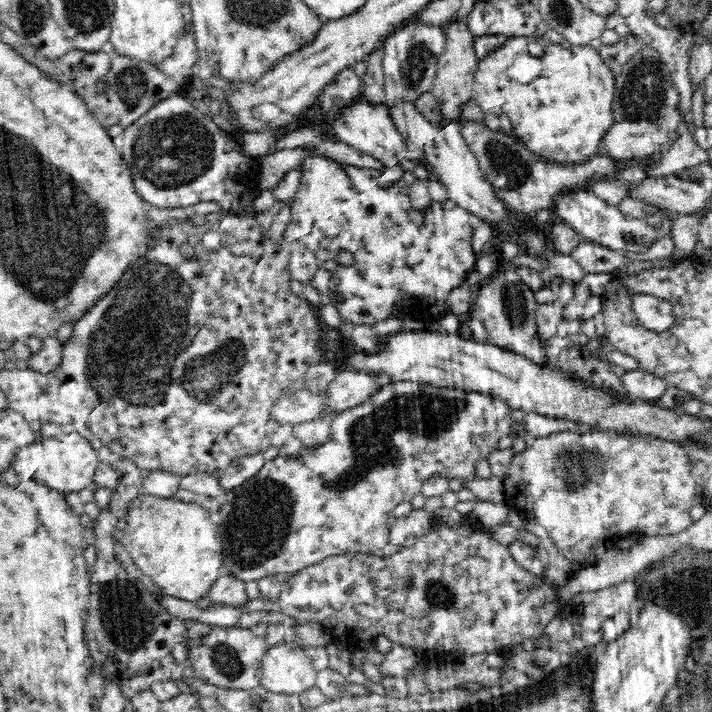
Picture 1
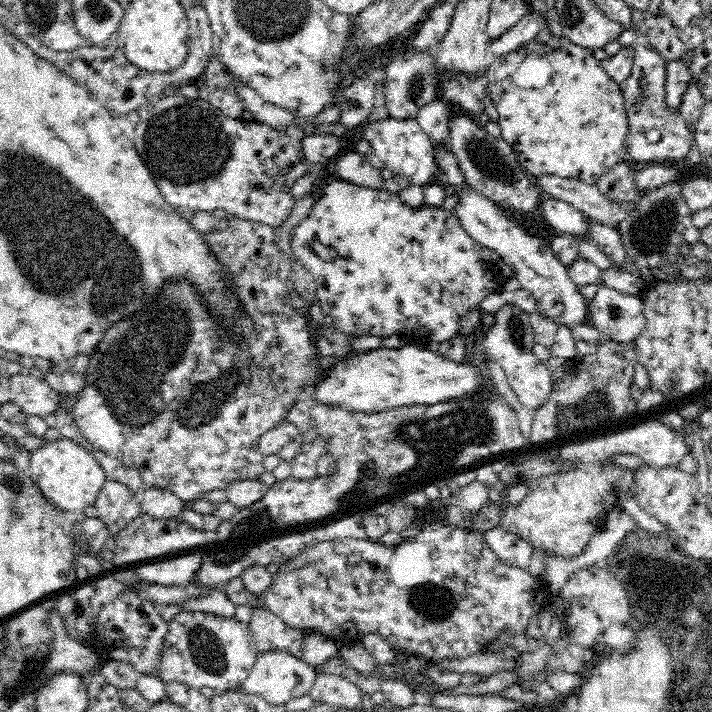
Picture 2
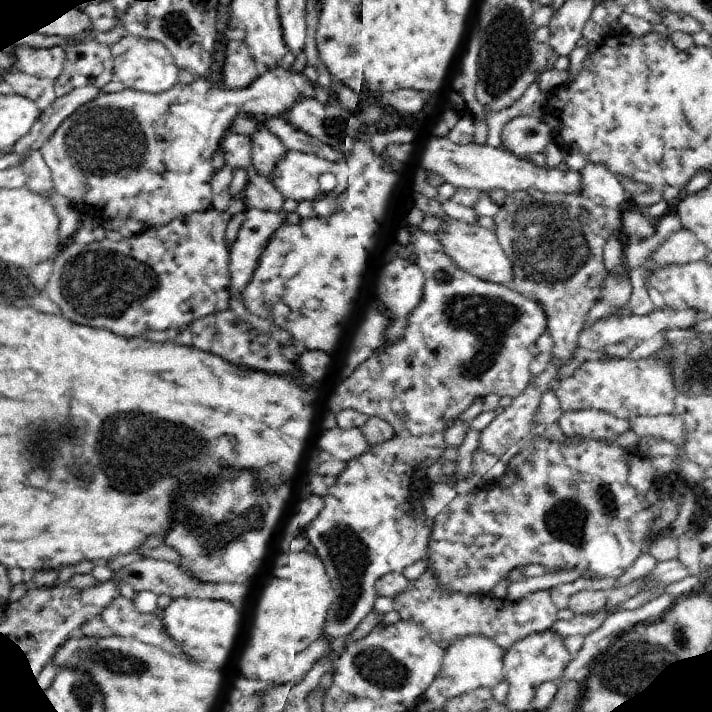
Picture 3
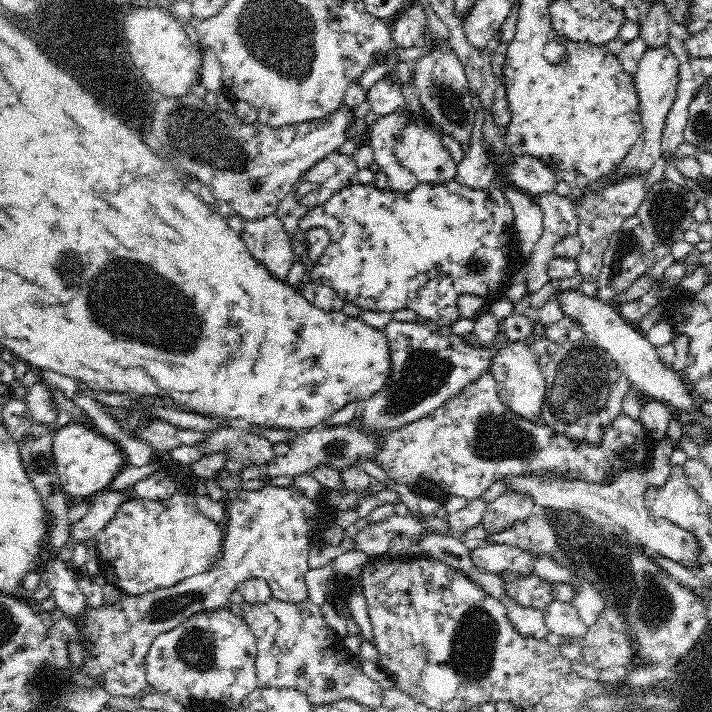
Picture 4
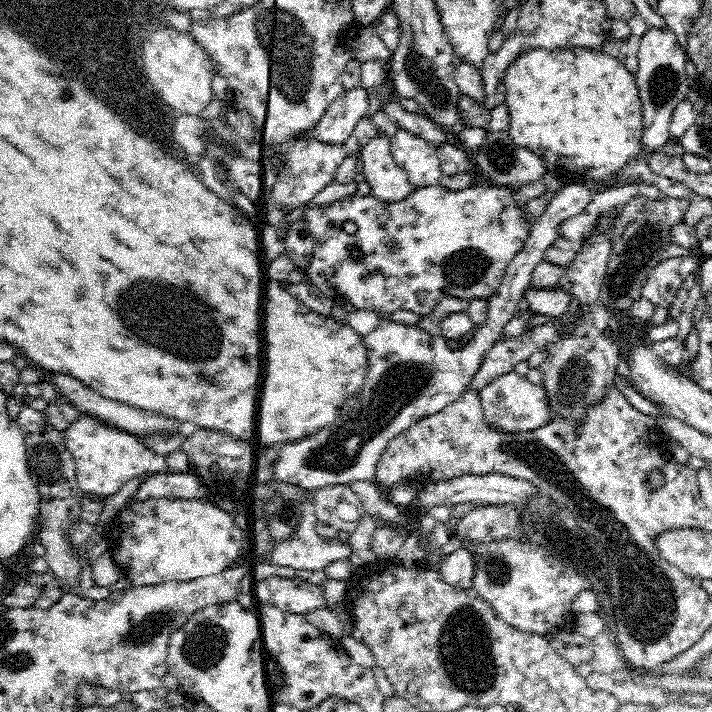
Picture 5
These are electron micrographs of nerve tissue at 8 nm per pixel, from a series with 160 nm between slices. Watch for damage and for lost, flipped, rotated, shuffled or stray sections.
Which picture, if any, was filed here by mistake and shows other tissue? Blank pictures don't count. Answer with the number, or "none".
none

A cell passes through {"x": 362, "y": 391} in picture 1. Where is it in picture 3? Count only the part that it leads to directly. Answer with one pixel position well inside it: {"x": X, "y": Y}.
{"x": 344, "y": 443}

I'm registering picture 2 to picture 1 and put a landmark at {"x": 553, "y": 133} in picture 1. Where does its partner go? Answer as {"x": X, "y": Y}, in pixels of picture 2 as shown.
{"x": 549, "y": 146}

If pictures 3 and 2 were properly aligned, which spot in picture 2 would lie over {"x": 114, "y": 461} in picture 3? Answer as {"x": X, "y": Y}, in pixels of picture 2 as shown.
{"x": 101, "y": 294}

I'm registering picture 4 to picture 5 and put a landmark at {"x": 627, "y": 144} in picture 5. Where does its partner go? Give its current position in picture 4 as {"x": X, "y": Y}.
{"x": 631, "y": 144}

